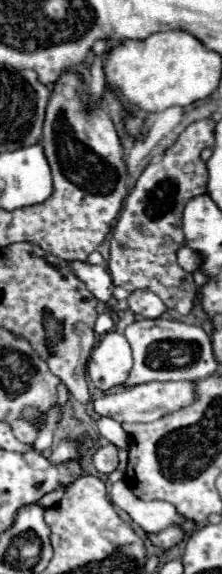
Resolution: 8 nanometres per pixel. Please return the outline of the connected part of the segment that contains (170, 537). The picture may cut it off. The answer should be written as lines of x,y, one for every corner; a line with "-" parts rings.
172,527
172,529
162,529
158,533
146,533
146,535
152,541
152,545
156,545
162,551
166,551
166,549
174,547
176,543
180,543
186,533
182,529
178,529
178,527

